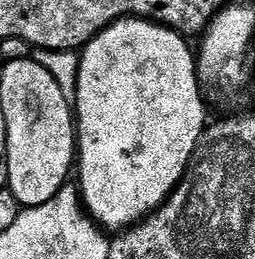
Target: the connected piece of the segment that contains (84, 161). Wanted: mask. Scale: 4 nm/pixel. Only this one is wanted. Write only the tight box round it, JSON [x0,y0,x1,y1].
[74,18,208,232]

